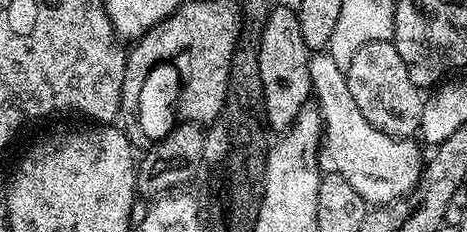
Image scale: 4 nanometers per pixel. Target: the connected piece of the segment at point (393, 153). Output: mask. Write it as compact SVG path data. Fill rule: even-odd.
M314 53L309 59L309 71L313 85L312 95L315 97L315 102L317 98L315 106L323 123L323 154L324 157L329 157L329 162L333 165L330 166L332 173L343 176L343 180L347 180L347 184L351 184L351 188L355 188L355 192L359 192L359 196L363 196L366 203L371 206L393 202L408 194L414 184L421 179L423 169L423 154L421 158L421 150L413 143L414 139L396 138L370 124L367 116L359 112L359 104L355 104L347 88L345 72L335 64L329 53Z

